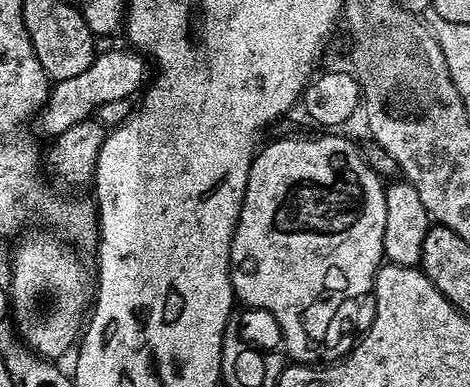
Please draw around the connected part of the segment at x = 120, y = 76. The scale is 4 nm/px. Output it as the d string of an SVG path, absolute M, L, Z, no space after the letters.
M133 48L124 49L105 50L102 54L100 51L94 57L91 68L79 72L79 76L53 82L49 99L41 105L32 119L34 128L39 133L46 134L46 139L52 140L57 135L67 132L71 124L79 124L84 118L90 117L103 104L111 104L111 100L132 99L146 85L151 66L146 55Z

